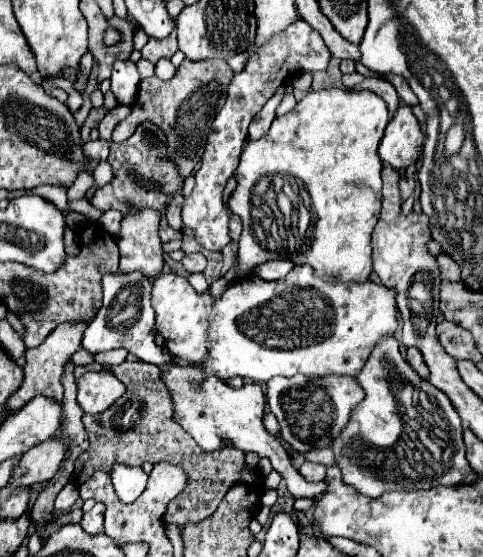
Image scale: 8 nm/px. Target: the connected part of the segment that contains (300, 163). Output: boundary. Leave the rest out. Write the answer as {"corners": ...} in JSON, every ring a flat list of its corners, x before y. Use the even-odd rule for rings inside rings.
{"corners":[[325,88,317,92,309,92,293,112,279,116,273,120,271,130,257,142,249,142,241,152,241,162,235,172,237,188,229,198,229,206,243,220,243,234,239,240,239,272,251,270,257,264,269,260,278,260,282,256,261,248,251,230,251,190,259,182,261,176,271,174,291,174,297,176,305,184,311,196,311,206,317,214,317,224,313,230,313,244,305,254,295,254,293,260,297,264,309,264,315,268,317,276,331,280,367,280,371,274,371,232,377,224,377,216,381,210,381,160,377,156,377,146,383,138,383,132,389,124,387,104,371,90,349,90,349,88]]}

